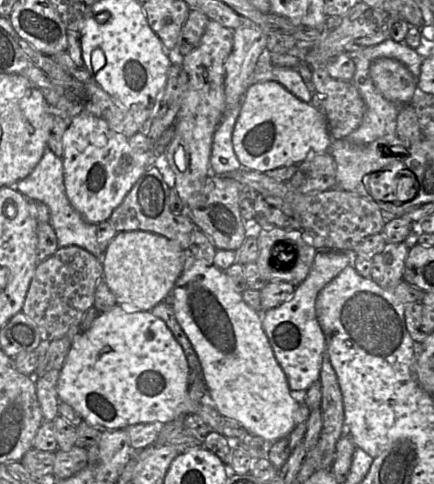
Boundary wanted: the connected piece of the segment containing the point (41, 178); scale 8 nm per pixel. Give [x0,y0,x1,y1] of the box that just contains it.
[16,147,103,259]

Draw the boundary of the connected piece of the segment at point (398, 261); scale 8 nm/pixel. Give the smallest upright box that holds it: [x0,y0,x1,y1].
[371,242,409,291]

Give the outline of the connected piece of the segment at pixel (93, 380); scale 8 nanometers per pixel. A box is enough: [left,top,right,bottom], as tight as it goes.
[57,305,222,431]

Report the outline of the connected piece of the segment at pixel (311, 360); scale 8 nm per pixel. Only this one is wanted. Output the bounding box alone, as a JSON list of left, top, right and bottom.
[260,250,354,392]

